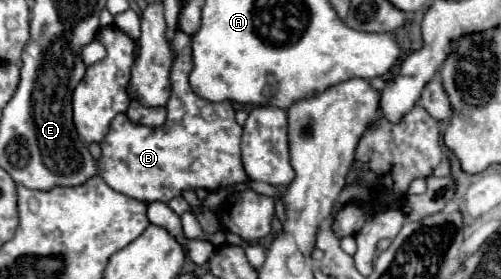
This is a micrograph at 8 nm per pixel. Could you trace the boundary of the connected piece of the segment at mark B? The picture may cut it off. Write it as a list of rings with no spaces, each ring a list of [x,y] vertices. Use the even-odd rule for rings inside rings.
[[[175,29],[173,37],[173,49],[177,51],[177,59],[171,69],[171,97],[167,105],[167,121],[161,127],[149,127],[149,125],[135,125],[127,119],[125,113],[119,113],[111,125],[109,133],[103,137],[101,145],[101,159],[97,161],[99,175],[103,181],[117,193],[123,193],[127,197],[133,197],[143,203],[153,203],[153,201],[171,201],[185,189],[207,189],[207,191],[217,191],[221,187],[231,187],[239,183],[247,183],[249,177],[241,165],[241,153],[239,153],[239,143],[241,143],[241,133],[243,129],[235,121],[235,109],[231,101],[219,101],[211,103],[201,99],[189,85],[189,73],[193,71],[193,57],[191,57],[191,37],[187,33],[181,33],[181,29]],[[191,103],[205,103],[205,115],[199,111],[191,111]]]

